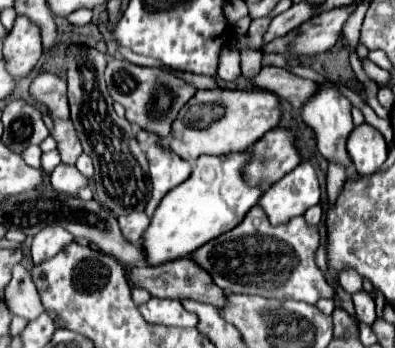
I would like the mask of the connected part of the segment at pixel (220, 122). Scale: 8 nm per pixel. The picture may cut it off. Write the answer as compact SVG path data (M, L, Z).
M201 90L195 92L195 96L181 108L177 120L173 122L173 132L169 136L159 138L159 144L163 148L169 148L173 154L181 156L183 160L197 160L199 156L219 156L219 154L233 154L249 150L265 132L277 126L281 118L281 102L275 94L269 92L241 92L241 90Z

